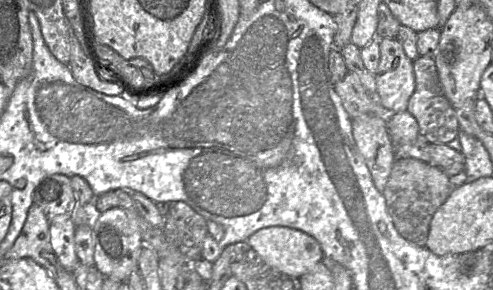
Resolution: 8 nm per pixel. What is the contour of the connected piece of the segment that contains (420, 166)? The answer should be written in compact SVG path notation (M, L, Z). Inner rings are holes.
M416 158L396 159L383 195L398 233L411 244L425 246L434 214L450 194L465 183L466 178L465 171L448 176L442 169Z

